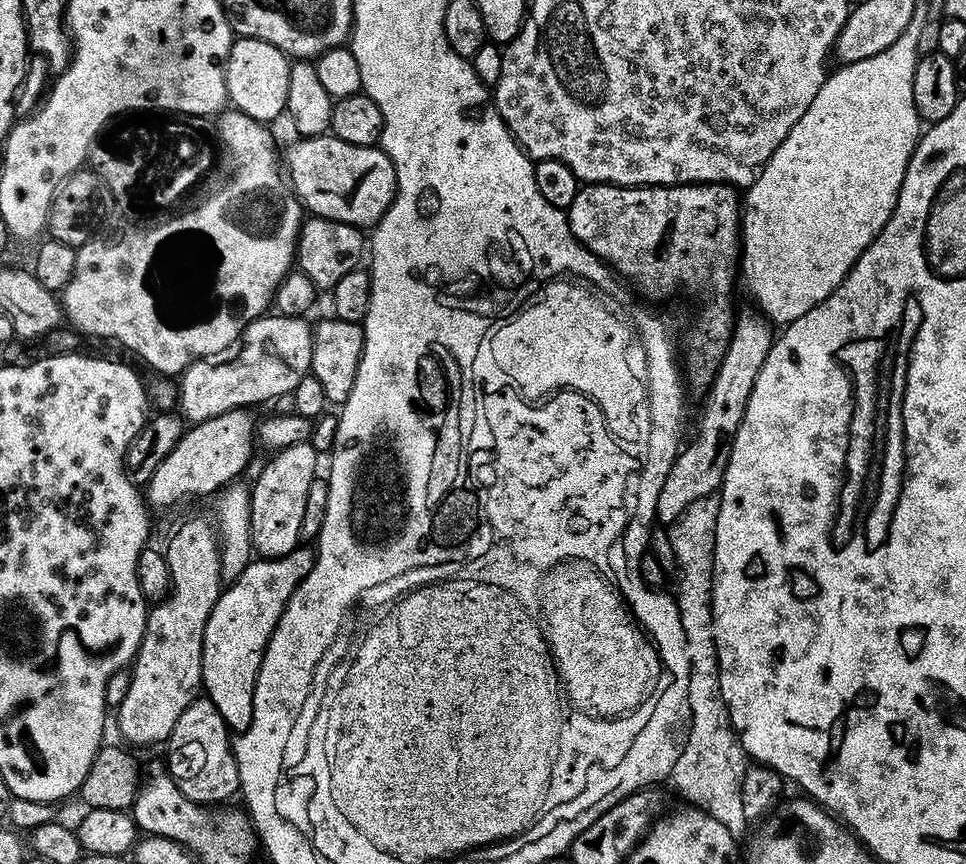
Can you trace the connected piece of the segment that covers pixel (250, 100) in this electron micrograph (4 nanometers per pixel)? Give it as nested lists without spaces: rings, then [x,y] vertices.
[[[249,36],[233,39],[228,61],[224,63],[226,90],[231,107],[261,122],[273,122],[272,120],[278,119],[280,115],[283,117],[287,106],[287,90],[290,87],[290,72],[289,57],[285,56],[282,50],[278,50],[278,46],[270,46],[270,42],[262,42],[259,38]]]

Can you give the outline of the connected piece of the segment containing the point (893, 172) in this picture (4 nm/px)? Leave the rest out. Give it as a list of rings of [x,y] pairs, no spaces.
[[[916,18],[910,21],[908,29],[901,34],[901,37],[892,46],[882,50],[880,54],[864,58],[853,64],[837,67],[837,72],[835,69],[825,79],[818,94],[812,97],[806,114],[802,114],[802,118],[798,118],[798,122],[794,122],[794,126],[788,131],[786,139],[780,143],[778,150],[774,150],[774,154],[760,169],[760,175],[756,177],[756,181],[749,184],[743,193],[742,255],[738,260],[738,268],[741,273],[744,271],[744,284],[748,287],[749,294],[757,300],[755,303],[758,305],[759,311],[763,312],[773,325],[787,326],[792,324],[798,318],[802,318],[802,314],[806,314],[806,310],[818,306],[818,302],[825,300],[848,277],[849,270],[856,265],[856,259],[866,251],[872,239],[884,229],[894,210],[904,175],[908,169],[908,163],[922,135],[922,121],[916,113],[914,90],[912,89],[914,70],[918,59],[916,47],[920,44],[919,22],[920,20]]]

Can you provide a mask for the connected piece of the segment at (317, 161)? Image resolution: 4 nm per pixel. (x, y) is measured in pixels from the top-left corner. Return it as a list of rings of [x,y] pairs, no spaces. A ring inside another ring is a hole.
[[[331,134],[294,140],[282,160],[290,187],[305,209],[312,216],[346,222],[361,230],[375,226],[396,197],[396,167],[384,149],[354,146]]]

